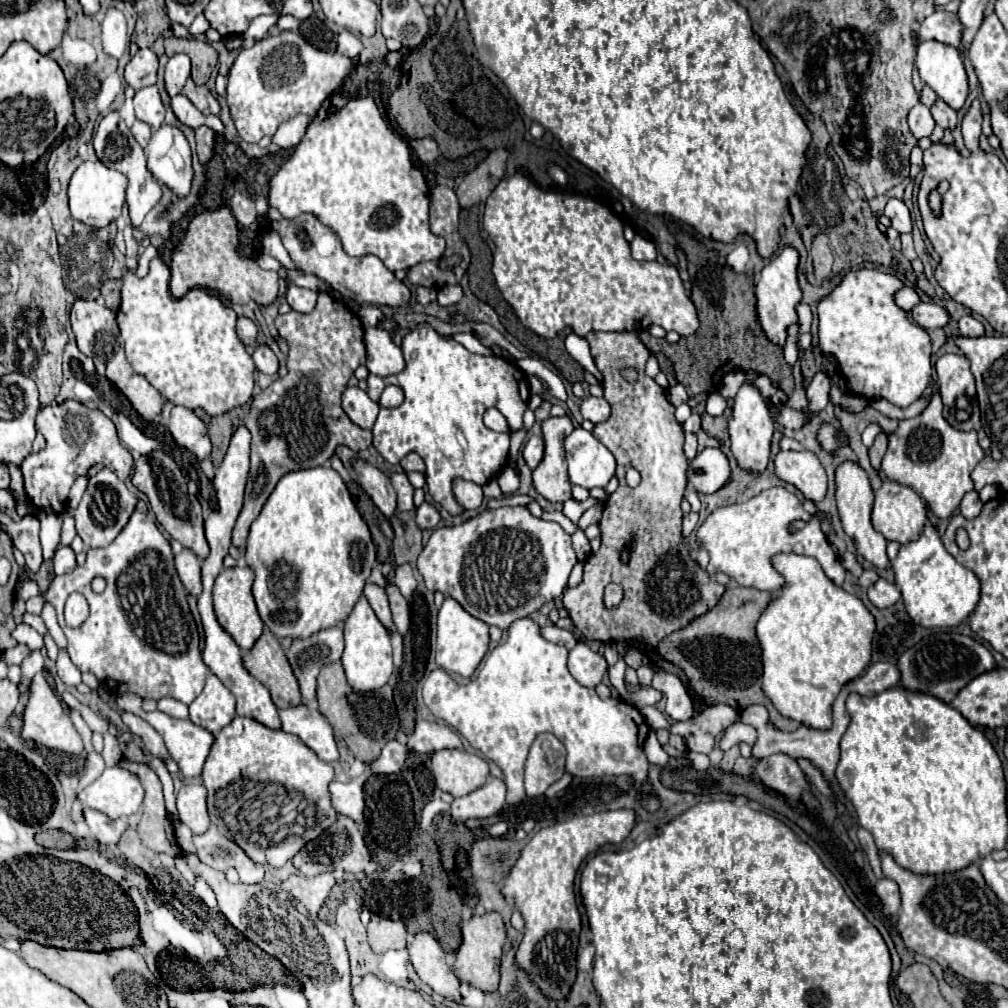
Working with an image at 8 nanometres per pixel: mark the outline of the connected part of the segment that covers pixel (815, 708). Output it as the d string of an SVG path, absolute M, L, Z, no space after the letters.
M780 554L772 558L774 568L786 578L786 586L776 592L776 600L764 610L756 624L756 634L762 646L762 690L772 700L776 710L810 728L832 728L832 702L840 688L858 678L872 660L872 636L876 630L874 616L858 596L848 594L832 584L820 568L818 560L798 554Z

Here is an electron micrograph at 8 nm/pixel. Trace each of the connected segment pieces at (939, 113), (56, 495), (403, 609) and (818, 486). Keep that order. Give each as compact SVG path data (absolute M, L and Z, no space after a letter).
M936 98L936 104L930 108L932 112L932 118L936 120L936 124L940 124L942 128L954 128L958 118L956 118L956 110L950 108L944 100Z
M64 400L56 408L44 406L36 416L36 430L46 438L46 448L24 458L22 474L26 496L40 510L62 512L74 480L84 476L94 464L110 468L120 480L126 480L132 474L134 460L130 452L118 442L114 422L98 408L88 408L82 402L72 400Z
M394 584L388 586L388 598L390 598L390 610L392 610L392 618L394 618L398 632L400 634L408 632L408 628L410 628L410 604L408 604L408 600L400 594L400 590Z
M778 452L776 476L788 484L794 484L808 500L822 502L828 492L828 478L822 464L812 452Z

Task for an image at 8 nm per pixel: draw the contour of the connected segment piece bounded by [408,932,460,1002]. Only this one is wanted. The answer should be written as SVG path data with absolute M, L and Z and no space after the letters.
M418 932L408 940L408 954L410 962L420 976L434 992L442 994L444 998L460 1002L458 984L460 980L452 972L450 964L446 962L446 954L436 938L428 932Z

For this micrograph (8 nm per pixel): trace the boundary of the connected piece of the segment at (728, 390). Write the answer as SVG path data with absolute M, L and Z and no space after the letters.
M730 372L726 378L724 378L724 382L722 382L722 386L720 386L720 394L724 396L724 398L734 398L736 396L736 392L740 390L740 386L746 382L746 374L744 372Z

